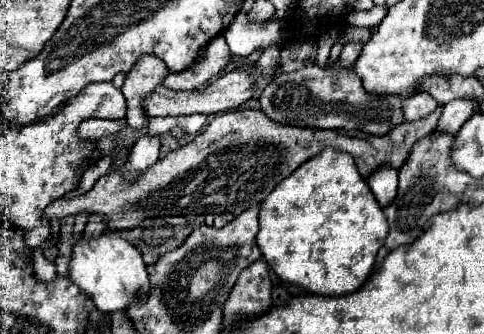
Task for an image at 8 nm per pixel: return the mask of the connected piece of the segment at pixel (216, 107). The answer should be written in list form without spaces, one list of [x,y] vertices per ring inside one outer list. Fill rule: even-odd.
[[[233,70],[215,80],[213,84],[201,88],[201,90],[189,90],[189,92],[175,92],[165,86],[157,86],[151,96],[145,98],[145,114],[147,116],[183,116],[183,114],[221,114],[235,110],[243,102],[247,102],[253,96],[253,78],[247,72]]]

